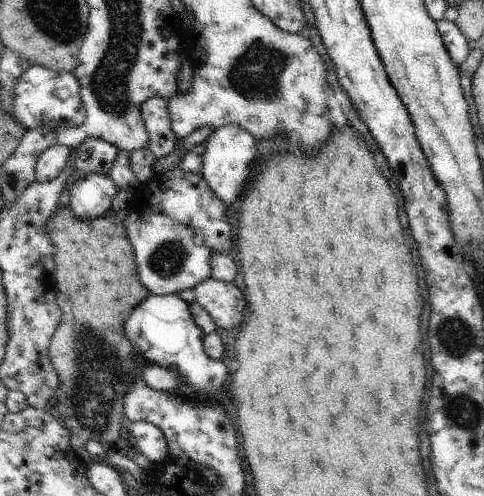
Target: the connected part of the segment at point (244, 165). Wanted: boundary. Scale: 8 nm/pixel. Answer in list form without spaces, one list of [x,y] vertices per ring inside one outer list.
[[[234,125],[217,127],[211,134],[208,141],[204,142],[206,151],[203,153],[203,169],[201,174],[212,189],[212,192],[224,204],[232,204],[238,200],[238,196],[244,192],[246,180],[250,176],[250,166],[258,158],[258,140],[250,134],[246,134],[244,129]]]

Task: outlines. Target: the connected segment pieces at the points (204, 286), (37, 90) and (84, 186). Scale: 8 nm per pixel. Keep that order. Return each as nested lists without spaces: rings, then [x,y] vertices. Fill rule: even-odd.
[[[210,276],[194,289],[195,300],[210,313],[217,328],[232,330],[244,320],[246,302],[234,284],[224,284]]]
[[[34,65],[19,78],[15,93],[14,104],[8,112],[26,129],[42,125],[53,129],[74,128],[85,123],[87,112],[80,98],[80,83],[73,73]]]
[[[90,173],[77,180],[70,191],[72,214],[88,222],[106,215],[112,208],[113,198],[122,190],[108,175]]]

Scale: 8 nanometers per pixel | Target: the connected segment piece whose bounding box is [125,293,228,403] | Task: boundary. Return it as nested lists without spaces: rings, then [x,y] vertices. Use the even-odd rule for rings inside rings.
[[[177,294],[148,296],[130,313],[125,322],[125,331],[133,346],[138,348],[143,361],[178,370],[183,380],[180,396],[192,402],[200,400],[204,403],[216,398],[212,392],[222,388],[228,370],[220,360],[211,359],[204,352],[206,334],[196,326],[189,308],[190,303]]]

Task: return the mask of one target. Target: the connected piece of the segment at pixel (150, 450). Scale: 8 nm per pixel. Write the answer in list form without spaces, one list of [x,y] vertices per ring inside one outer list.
[[[136,421],[127,425],[129,432],[136,438],[140,453],[156,465],[167,460],[169,457],[167,440],[158,426],[146,421]]]

